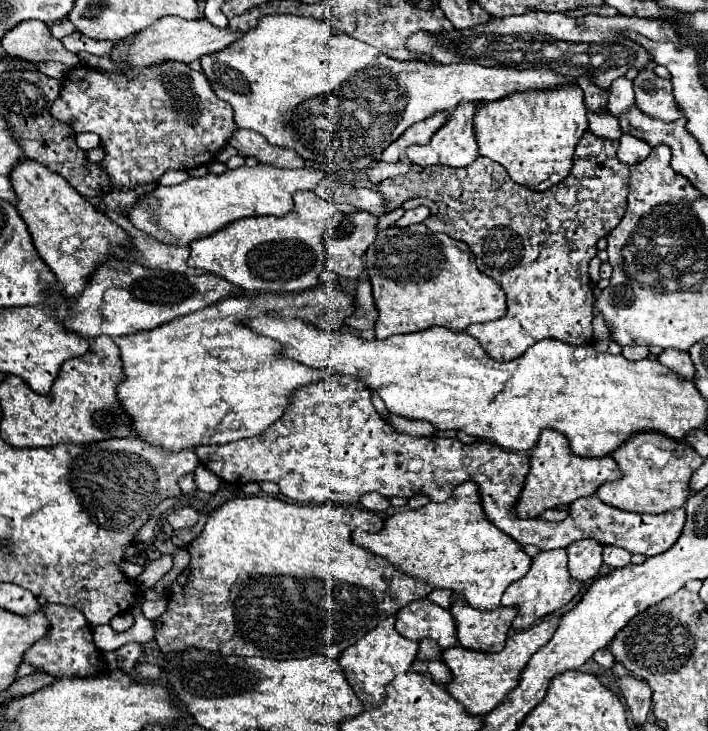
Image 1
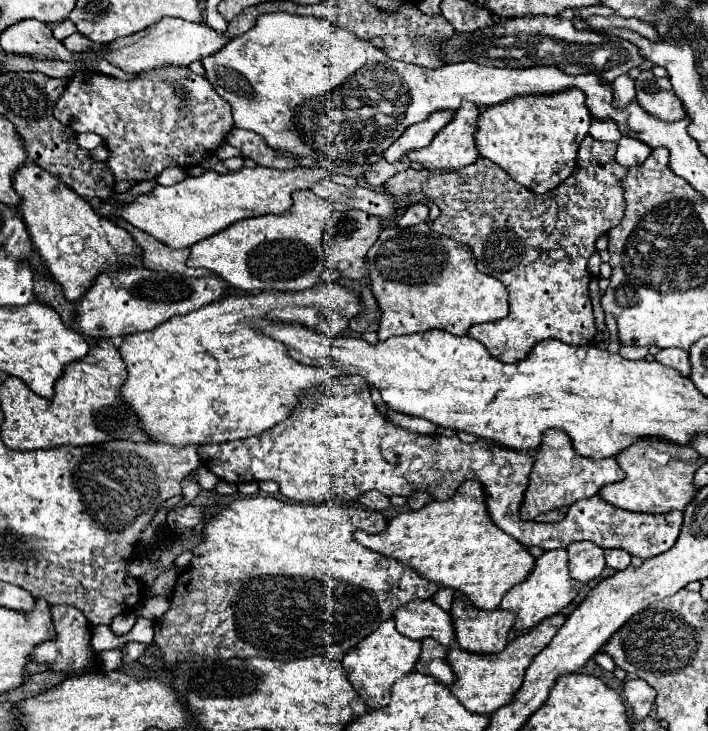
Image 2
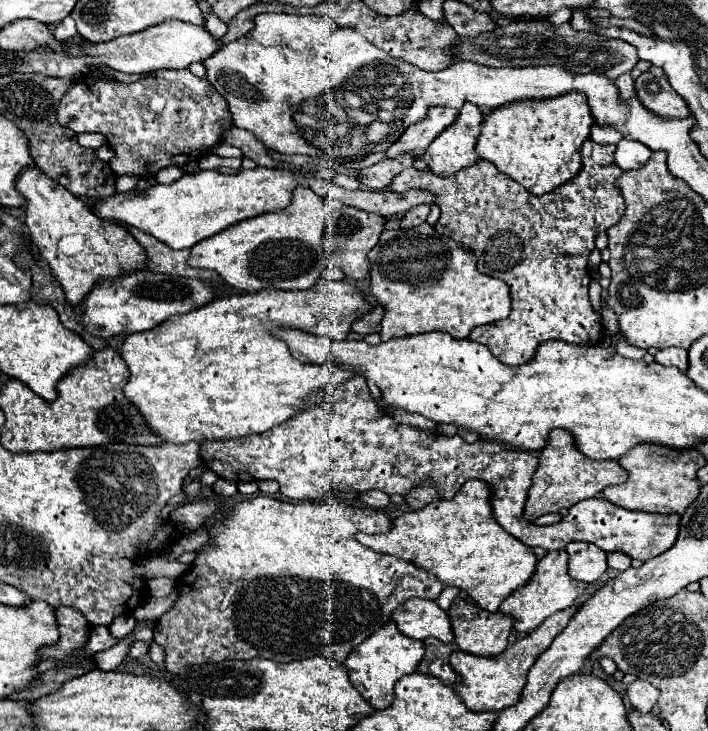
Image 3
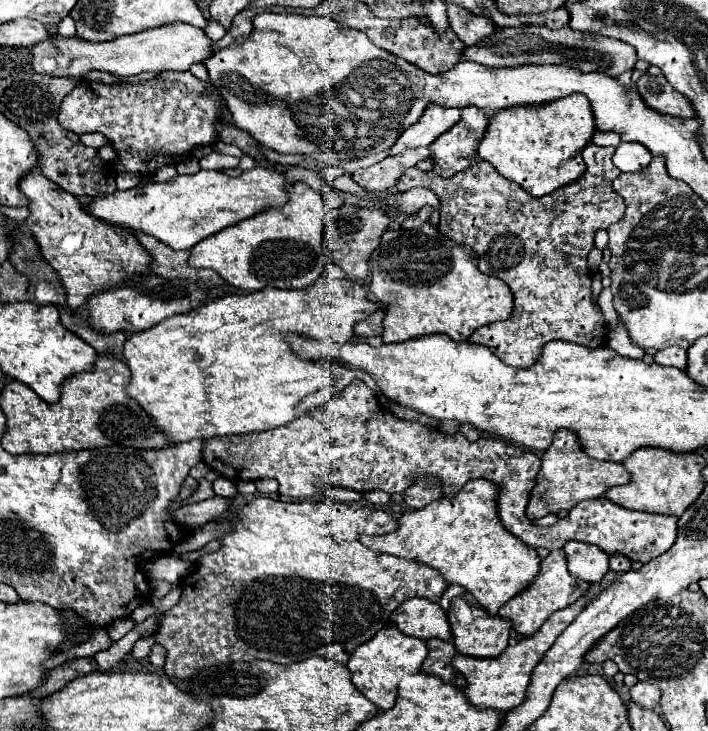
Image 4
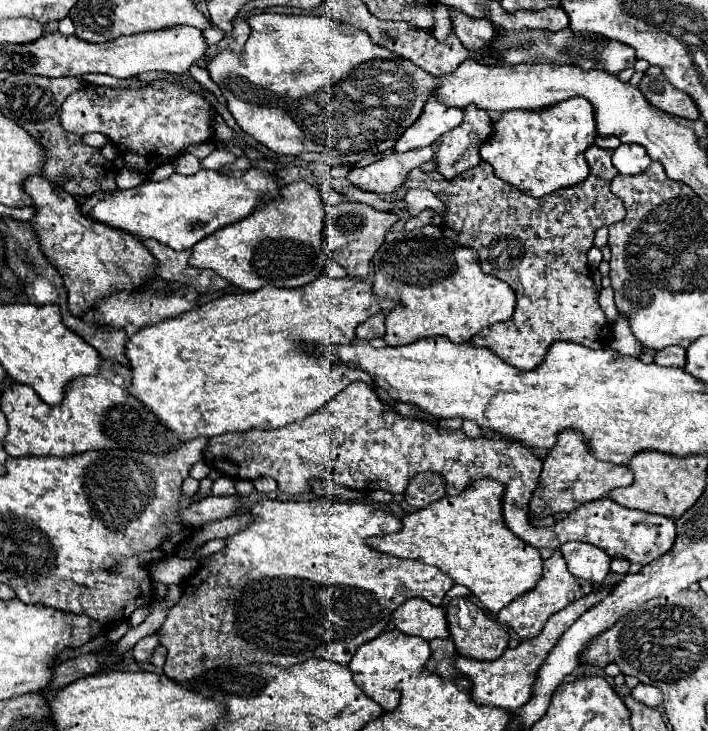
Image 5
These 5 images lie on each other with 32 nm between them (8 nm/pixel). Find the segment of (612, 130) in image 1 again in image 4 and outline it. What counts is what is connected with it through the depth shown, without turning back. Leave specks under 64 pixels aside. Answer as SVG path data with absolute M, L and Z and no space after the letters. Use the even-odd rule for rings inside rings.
M596 130L594 136L592 136L592 142L598 144L598 146L618 146L620 136L616 136L616 132L602 132L602 130Z

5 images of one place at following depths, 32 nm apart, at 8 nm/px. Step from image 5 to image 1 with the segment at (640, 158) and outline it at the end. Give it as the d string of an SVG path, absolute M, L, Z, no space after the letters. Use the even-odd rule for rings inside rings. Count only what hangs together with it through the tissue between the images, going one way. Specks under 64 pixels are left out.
M622 134L618 158L626 164L636 164L636 162L644 160L650 154L650 150L652 150L652 146L646 142L640 142L640 138L630 136L630 134Z

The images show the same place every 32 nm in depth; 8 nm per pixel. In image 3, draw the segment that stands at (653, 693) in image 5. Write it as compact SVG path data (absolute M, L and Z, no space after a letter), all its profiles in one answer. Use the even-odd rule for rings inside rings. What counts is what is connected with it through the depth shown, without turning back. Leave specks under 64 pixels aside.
M634 680L632 684L628 684L626 694L628 694L630 704L632 704L640 714L650 712L652 706L656 704L656 700L658 700L656 688L654 688L652 684L644 682L644 680Z

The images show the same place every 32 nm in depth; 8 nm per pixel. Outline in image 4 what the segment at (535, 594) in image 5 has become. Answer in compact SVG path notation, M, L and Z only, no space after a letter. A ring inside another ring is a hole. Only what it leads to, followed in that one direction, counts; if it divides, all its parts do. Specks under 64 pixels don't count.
M552 550L550 556L546 556L542 562L540 562L540 572L538 576L534 578L534 582L524 588L522 592L518 592L518 596L510 598L502 608L500 608L500 616L502 618L508 618L512 620L512 626L518 634L522 636L530 636L534 634L542 624L544 620L554 614L556 610L562 610L566 606L570 606L572 602L576 602L584 592L588 590L588 584L584 580L576 580L568 574L566 570L566 554L562 550Z

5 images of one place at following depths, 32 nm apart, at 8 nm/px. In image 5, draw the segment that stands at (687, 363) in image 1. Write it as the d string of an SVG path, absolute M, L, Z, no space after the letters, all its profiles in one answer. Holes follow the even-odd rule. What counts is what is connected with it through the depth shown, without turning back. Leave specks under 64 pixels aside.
M668 346L660 352L656 352L654 362L660 366L676 366L676 368L684 368L686 364L686 350L680 346Z

